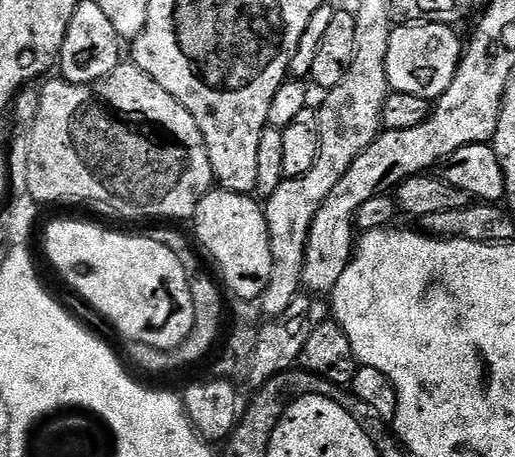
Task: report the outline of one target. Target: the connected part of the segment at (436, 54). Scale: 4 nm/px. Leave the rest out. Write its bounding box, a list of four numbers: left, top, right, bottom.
[387,23,463,101]

